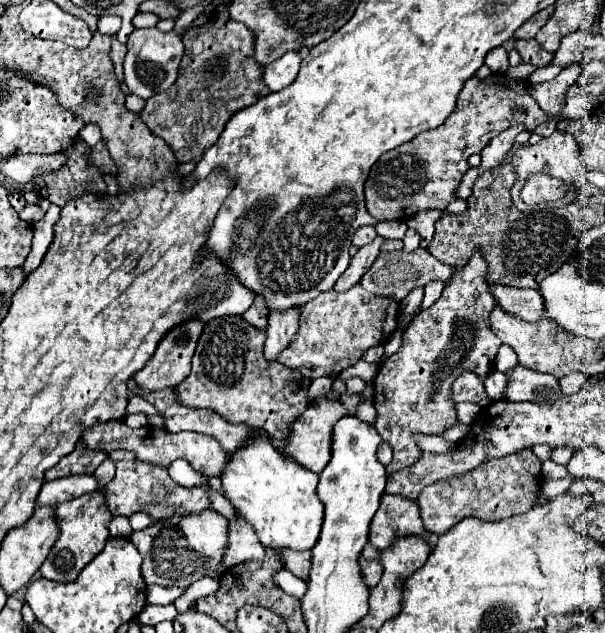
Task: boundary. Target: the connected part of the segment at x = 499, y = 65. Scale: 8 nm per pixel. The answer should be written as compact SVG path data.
M506 47L492 49L492 53L488 53L484 65L490 67L492 73L506 73L506 69L508 69L508 51L506 51Z

